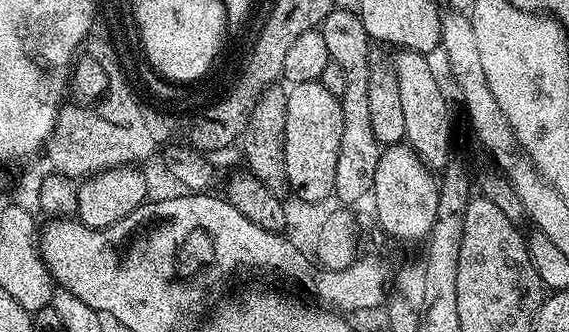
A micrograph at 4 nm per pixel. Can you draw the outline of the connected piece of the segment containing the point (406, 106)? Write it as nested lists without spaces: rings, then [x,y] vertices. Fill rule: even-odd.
[[[404,49],[396,54],[393,57],[393,64],[397,75],[397,92],[401,94],[401,116],[405,119],[406,144],[411,146],[414,153],[419,154],[419,158],[423,160],[428,169],[442,170],[449,160],[447,148],[451,145],[451,113],[447,110],[447,97],[443,94],[443,89],[439,86],[439,81],[435,78],[430,63],[427,62],[430,60],[424,54],[414,53],[412,49]]]

